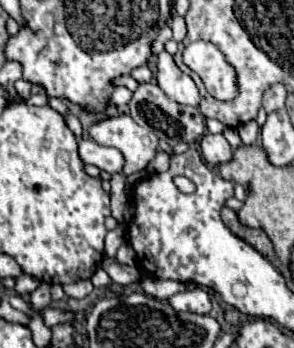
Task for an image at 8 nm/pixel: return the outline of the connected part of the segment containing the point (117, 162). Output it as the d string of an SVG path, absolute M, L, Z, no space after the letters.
M85 138L85 140L79 140L79 156L85 164L93 164L99 170L105 170L109 174L123 174L125 158L115 148L101 146L95 140Z

